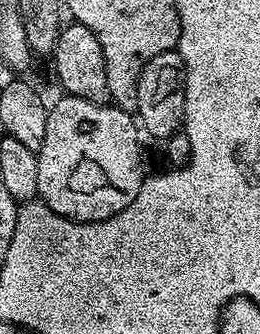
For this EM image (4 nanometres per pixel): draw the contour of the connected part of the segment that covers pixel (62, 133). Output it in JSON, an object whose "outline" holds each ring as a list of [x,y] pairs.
{"outline":[[[61,95],[61,98],[54,105],[52,102],[49,109],[49,118],[47,119],[47,135],[43,135],[43,147],[36,153],[37,162],[39,163],[39,191],[37,197],[44,201],[47,207],[51,207],[51,211],[55,211],[64,217],[70,217],[72,221],[102,221],[111,215],[119,215],[119,211],[126,209],[131,203],[131,199],[135,199],[135,195],[139,195],[139,187],[144,183],[147,176],[146,170],[141,170],[141,145],[137,142],[137,133],[139,134],[139,125],[134,114],[124,113],[123,110],[112,103],[100,105],[87,99]]]}

